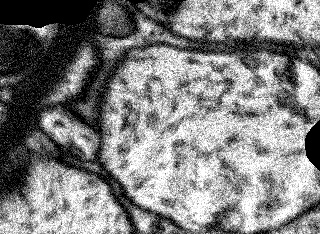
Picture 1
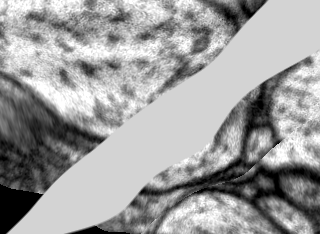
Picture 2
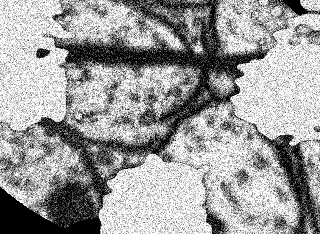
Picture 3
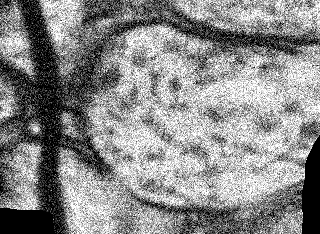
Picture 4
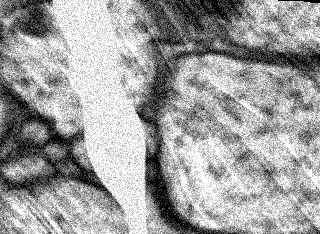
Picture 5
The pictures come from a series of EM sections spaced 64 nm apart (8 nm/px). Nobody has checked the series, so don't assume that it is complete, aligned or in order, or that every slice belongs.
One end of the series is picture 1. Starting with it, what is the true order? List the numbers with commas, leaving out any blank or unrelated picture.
1, 5, 4, 3, 2

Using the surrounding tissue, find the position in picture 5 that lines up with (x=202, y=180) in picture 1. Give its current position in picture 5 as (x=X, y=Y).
(x=267, y=193)

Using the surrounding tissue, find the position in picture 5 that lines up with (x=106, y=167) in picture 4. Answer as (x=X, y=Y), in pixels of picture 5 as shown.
(x=160, y=189)

